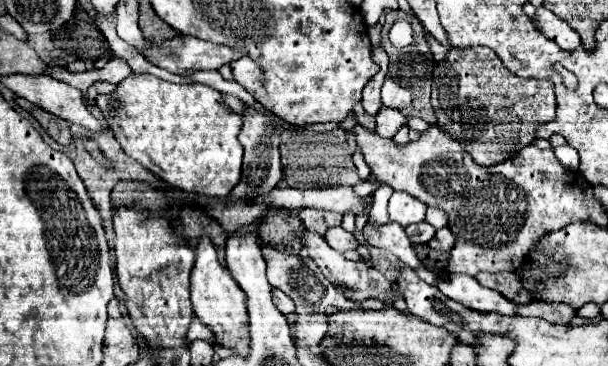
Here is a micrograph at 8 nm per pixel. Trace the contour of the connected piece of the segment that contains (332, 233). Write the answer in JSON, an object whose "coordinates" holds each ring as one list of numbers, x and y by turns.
{"coordinates":[[331,227,327,233,325,233,325,241,337,249,337,251,347,251,347,249,357,249,359,247,359,239,355,237,355,233,349,233,345,231,343,227]]}

